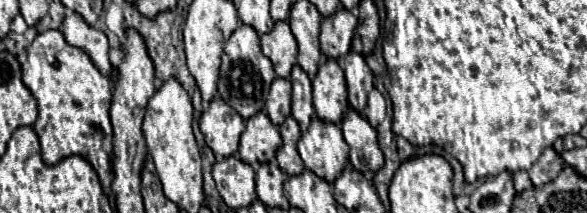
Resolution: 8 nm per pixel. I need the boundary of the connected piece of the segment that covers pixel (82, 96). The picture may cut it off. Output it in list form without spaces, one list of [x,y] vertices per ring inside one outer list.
[[[56,29],[38,33],[28,47],[28,59],[22,65],[22,81],[32,91],[38,101],[38,119],[34,123],[34,131],[40,137],[40,145],[44,141],[44,163],[54,165],[64,157],[82,155],[96,169],[104,191],[110,191],[114,173],[112,173],[112,125],[110,125],[110,99],[112,99],[112,83],[106,75],[102,75],[92,59],[78,47],[72,47],[64,41],[64,35]]]

